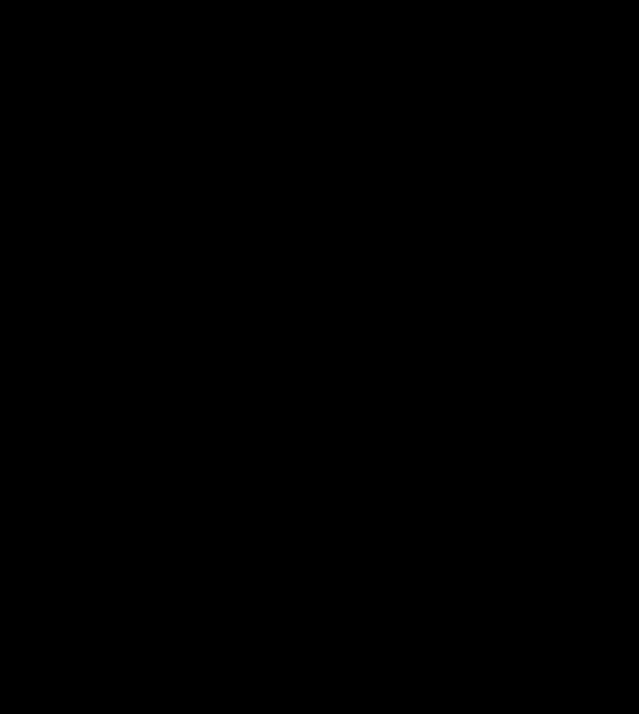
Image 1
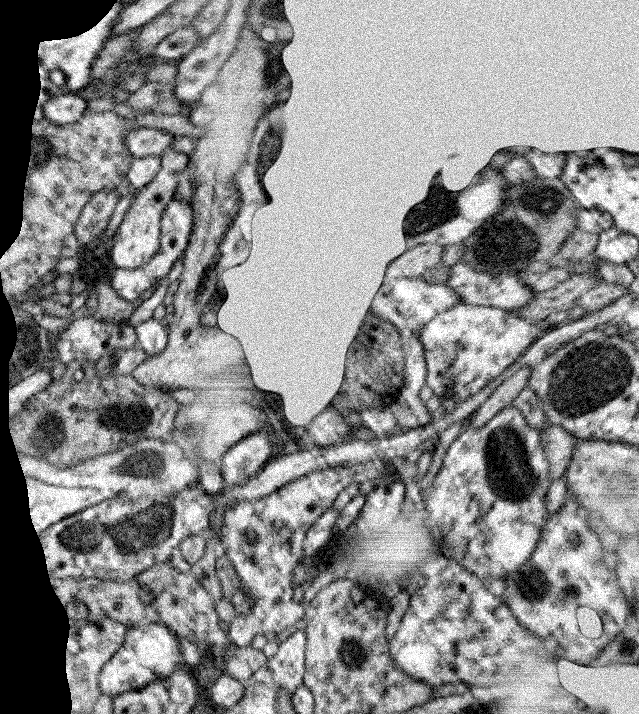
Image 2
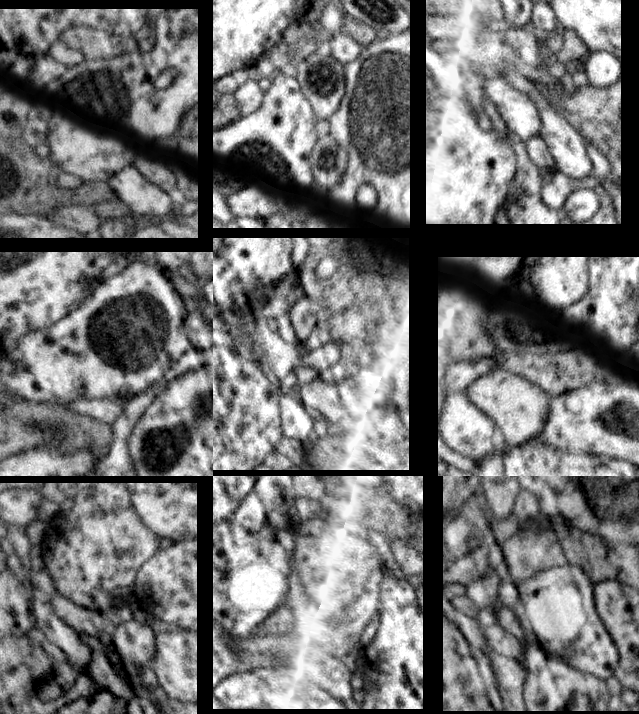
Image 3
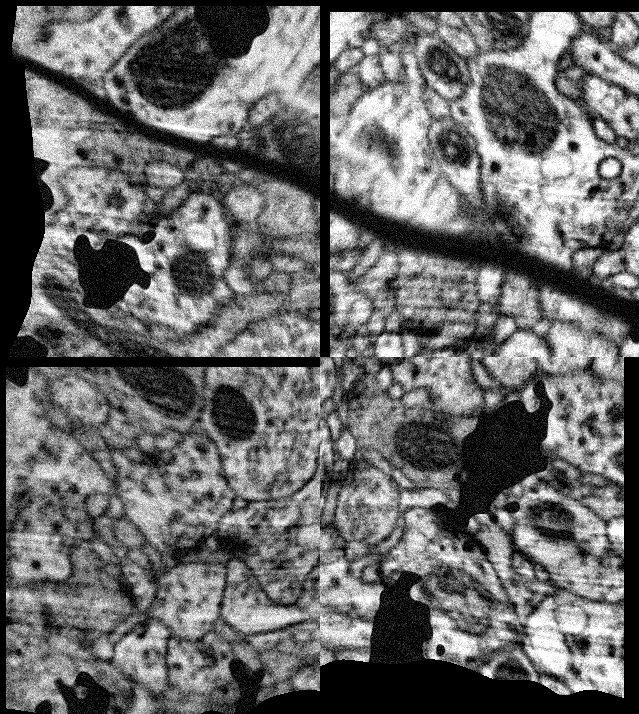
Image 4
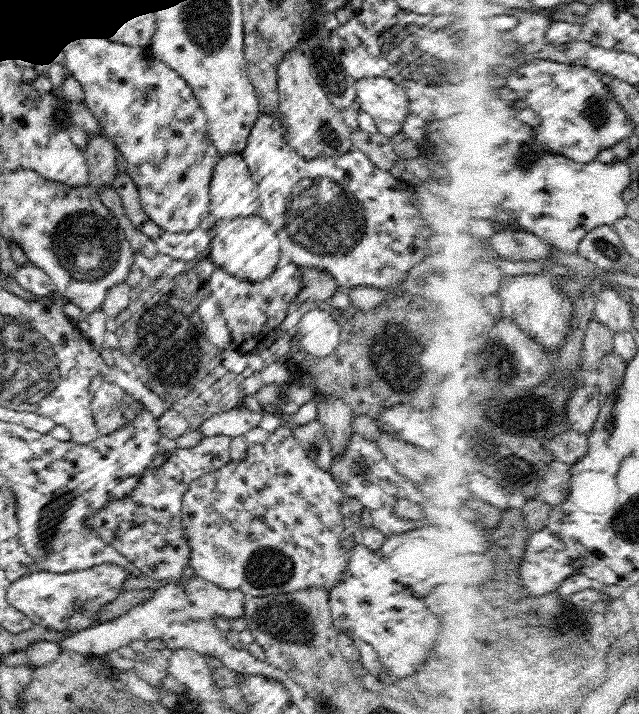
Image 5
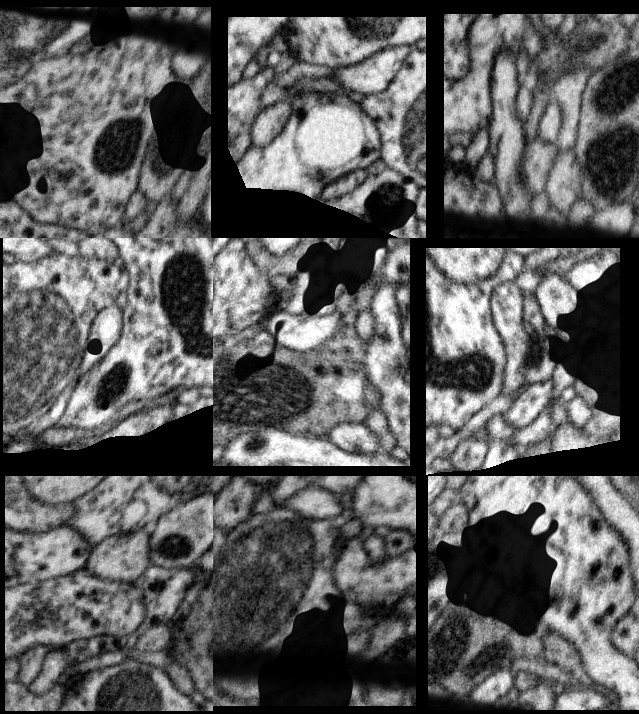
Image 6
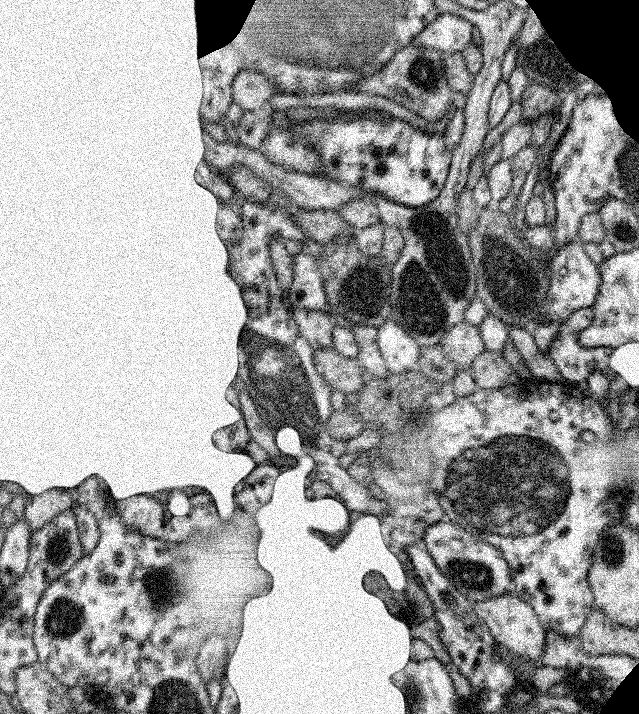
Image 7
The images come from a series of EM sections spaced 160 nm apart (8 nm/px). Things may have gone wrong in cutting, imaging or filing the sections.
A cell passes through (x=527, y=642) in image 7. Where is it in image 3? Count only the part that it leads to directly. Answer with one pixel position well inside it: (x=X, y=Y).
(x=517, y=408)

